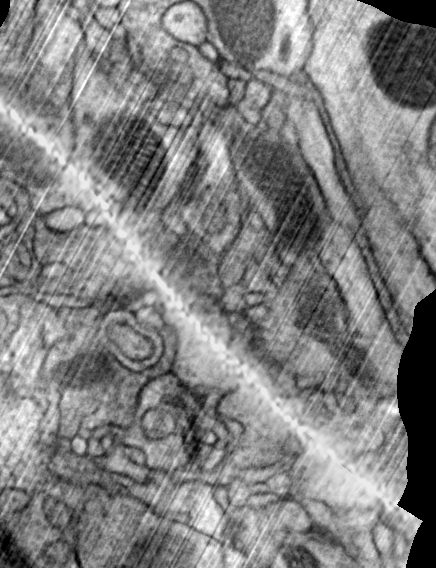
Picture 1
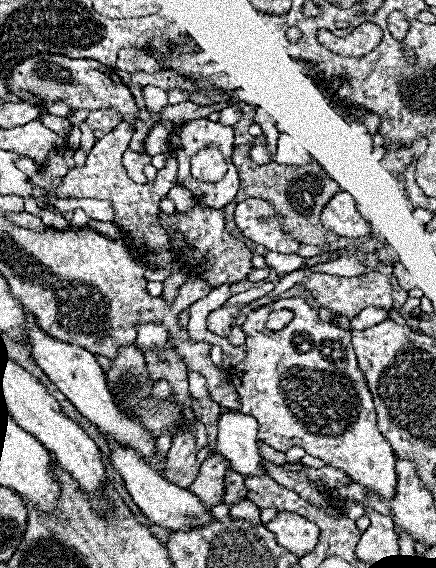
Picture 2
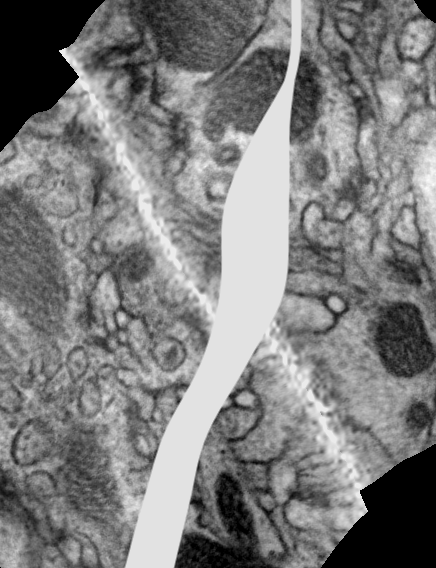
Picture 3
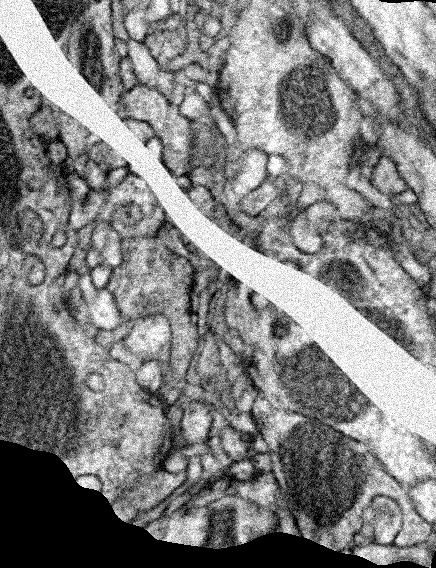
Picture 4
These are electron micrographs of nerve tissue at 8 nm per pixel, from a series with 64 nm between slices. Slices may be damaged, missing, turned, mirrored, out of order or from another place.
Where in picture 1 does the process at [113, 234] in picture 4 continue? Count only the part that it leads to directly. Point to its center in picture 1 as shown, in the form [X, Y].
[98, 418]

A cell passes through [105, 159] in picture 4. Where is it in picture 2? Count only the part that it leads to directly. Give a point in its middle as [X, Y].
[132, 162]

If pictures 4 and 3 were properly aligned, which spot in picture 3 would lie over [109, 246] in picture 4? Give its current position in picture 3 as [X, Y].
[142, 338]

